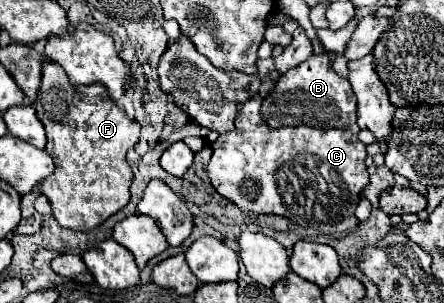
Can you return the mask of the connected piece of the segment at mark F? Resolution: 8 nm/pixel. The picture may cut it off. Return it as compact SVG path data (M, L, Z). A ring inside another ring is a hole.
M45 60L43 64L43 80L35 100L35 110L45 126L47 140L53 144L51 154L55 160L55 172L43 180L41 192L47 196L53 208L53 216L61 228L75 232L93 230L129 202L129 186L133 176L125 154L137 144L141 126L135 120L129 120L127 114L117 108L117 104L107 96L107 90L101 84L73 86L65 70L61 70L59 64L53 64L49 60Z

